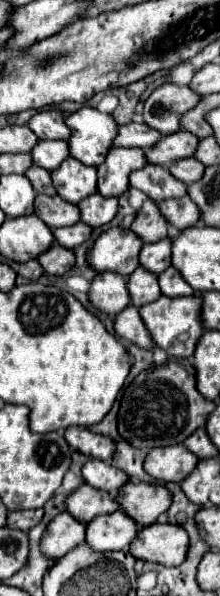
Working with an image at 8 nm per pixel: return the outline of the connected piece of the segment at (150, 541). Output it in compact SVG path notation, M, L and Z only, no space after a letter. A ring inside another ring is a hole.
M153 523L141 529L131 543L133 557L165 567L183 563L185 551L189 551L189 535L183 527L177 527L177 523Z

